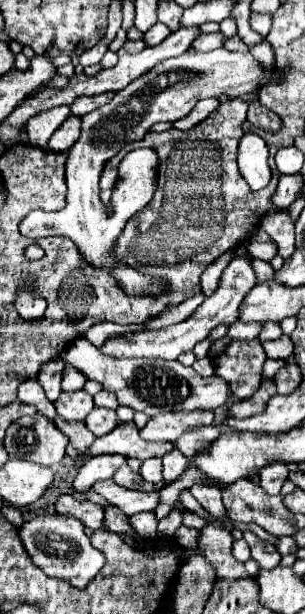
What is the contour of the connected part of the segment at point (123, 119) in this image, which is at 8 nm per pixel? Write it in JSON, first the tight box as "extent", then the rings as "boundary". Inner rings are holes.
{"extent":[20,48,274,298],"boundary":[[[224,48],[206,52],[206,54],[186,52],[186,54],[180,54],[178,58],[168,58],[166,62],[158,62],[158,66],[150,70],[150,74],[142,74],[142,78],[136,78],[134,82],[130,82],[130,86],[116,92],[110,104],[104,104],[80,118],[82,128],[88,134],[80,134],[80,140],[68,150],[66,208],[54,214],[46,214],[40,210],[30,212],[20,222],[20,232],[32,238],[52,236],[52,234],[68,236],[78,246],[82,258],[90,266],[98,270],[108,270],[114,276],[114,280],[120,284],[124,294],[150,296],[150,298],[168,294],[170,286],[166,280],[150,278],[148,274],[142,274],[134,270],[132,266],[122,264],[122,260],[114,258],[114,246],[120,232],[124,230],[128,220],[150,202],[156,190],[156,168],[158,168],[156,152],[152,148],[140,148],[140,150],[128,152],[122,158],[120,168],[118,168],[120,178],[112,190],[112,204],[115,206],[112,216],[102,210],[102,204],[98,198],[98,174],[102,172],[104,164],[112,156],[116,156],[126,144],[134,140],[142,140],[152,124],[174,122],[186,116],[194,108],[194,104],[202,98],[250,94],[262,88],[270,78],[274,78],[272,70],[264,74],[264,70],[252,58],[250,52],[240,54],[240,52],[228,52]]]}

